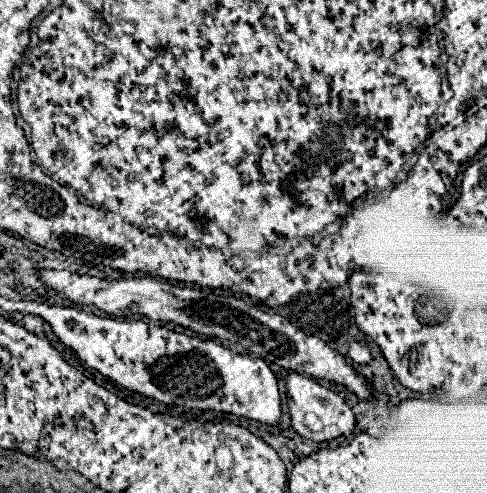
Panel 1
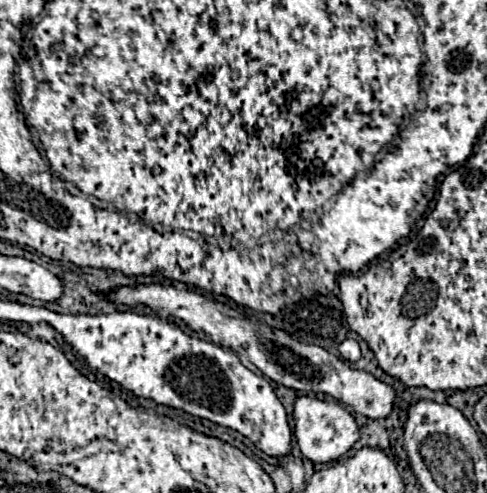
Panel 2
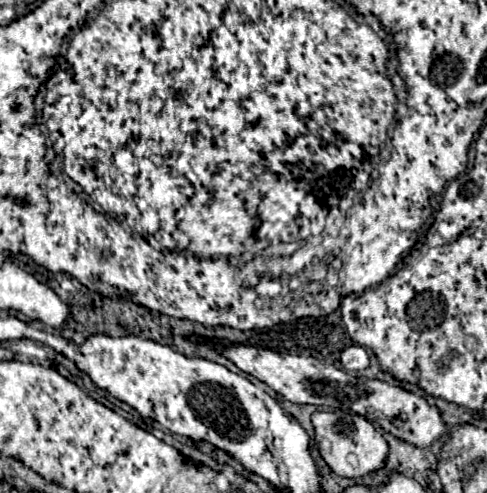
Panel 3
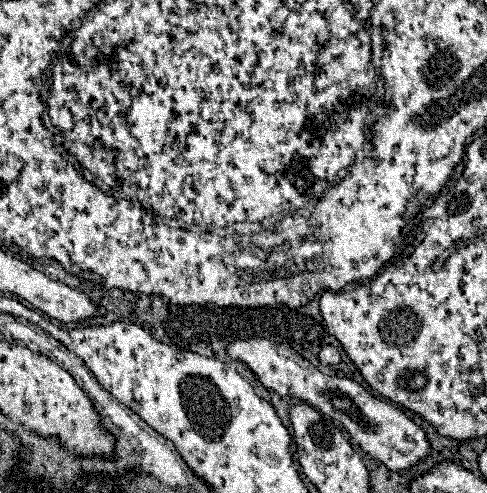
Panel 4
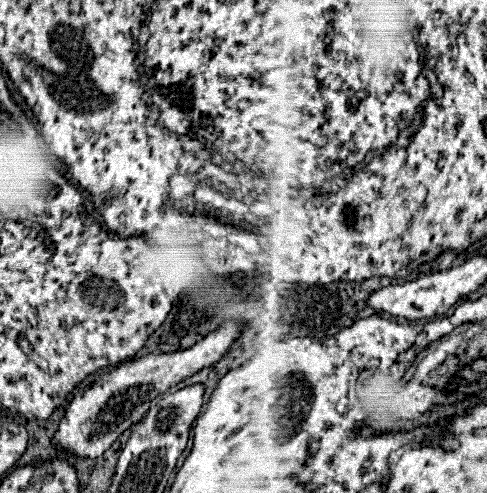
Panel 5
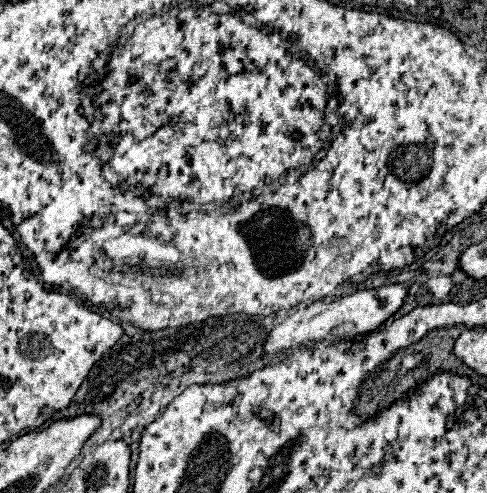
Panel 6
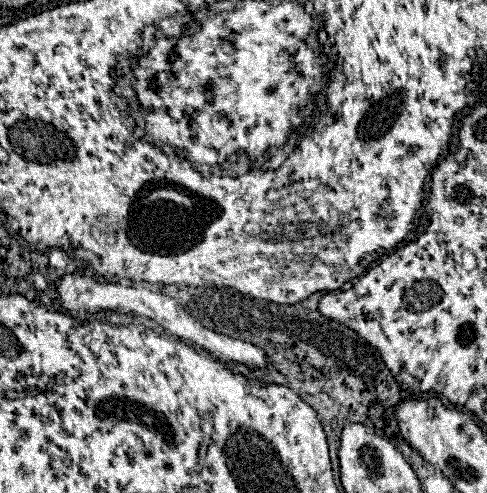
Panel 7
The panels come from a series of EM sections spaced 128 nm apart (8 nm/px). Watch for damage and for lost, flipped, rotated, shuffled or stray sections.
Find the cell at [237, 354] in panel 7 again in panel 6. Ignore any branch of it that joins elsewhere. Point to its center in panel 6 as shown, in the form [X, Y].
[344, 318]

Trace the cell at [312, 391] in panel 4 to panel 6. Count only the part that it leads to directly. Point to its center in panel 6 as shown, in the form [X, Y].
[12, 480]

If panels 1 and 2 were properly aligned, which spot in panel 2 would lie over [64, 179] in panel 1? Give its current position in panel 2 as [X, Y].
[76, 194]

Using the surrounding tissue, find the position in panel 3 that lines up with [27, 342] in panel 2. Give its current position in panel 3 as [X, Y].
[17, 364]

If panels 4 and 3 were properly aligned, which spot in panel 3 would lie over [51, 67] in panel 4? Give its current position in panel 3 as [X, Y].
[60, 84]

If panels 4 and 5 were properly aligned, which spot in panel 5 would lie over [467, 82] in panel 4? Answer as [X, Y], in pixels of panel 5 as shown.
[32, 53]

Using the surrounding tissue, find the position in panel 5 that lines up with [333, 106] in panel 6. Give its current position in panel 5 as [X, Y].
[404, 72]

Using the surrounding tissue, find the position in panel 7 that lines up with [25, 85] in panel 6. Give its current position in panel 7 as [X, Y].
[407, 45]

